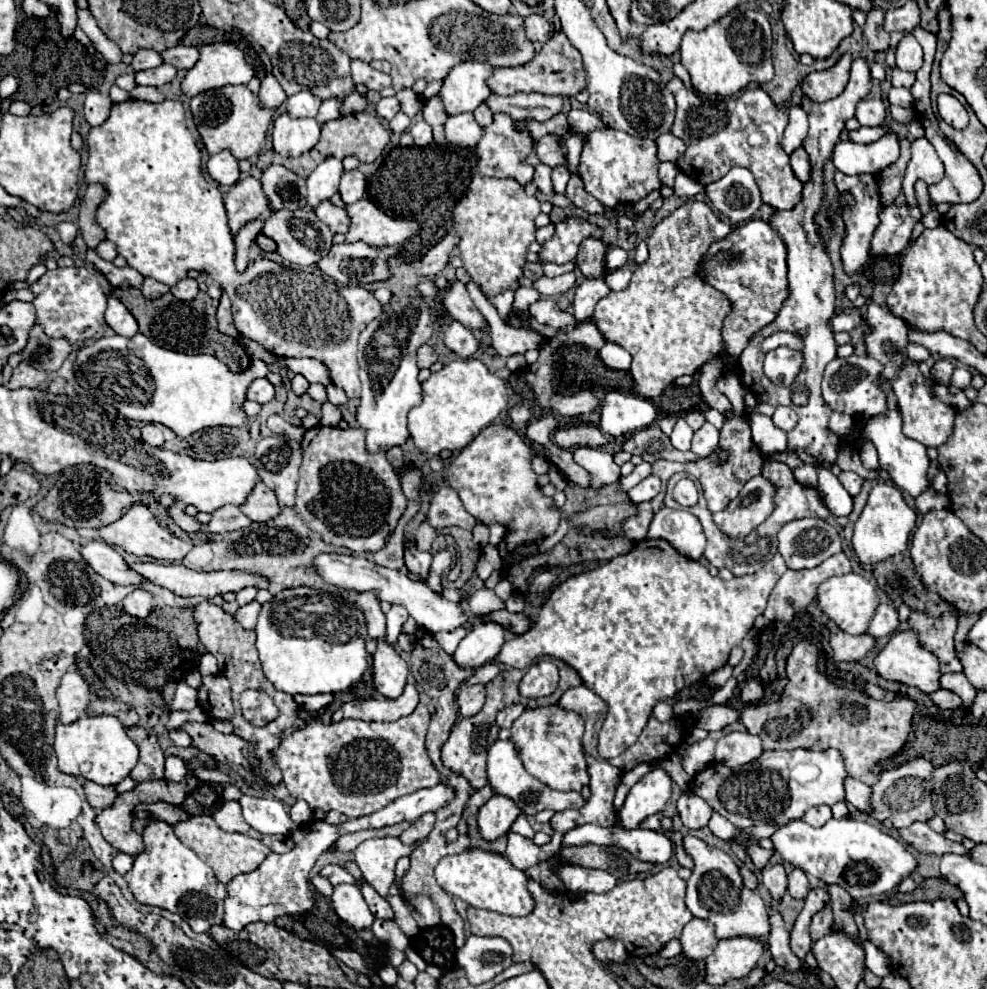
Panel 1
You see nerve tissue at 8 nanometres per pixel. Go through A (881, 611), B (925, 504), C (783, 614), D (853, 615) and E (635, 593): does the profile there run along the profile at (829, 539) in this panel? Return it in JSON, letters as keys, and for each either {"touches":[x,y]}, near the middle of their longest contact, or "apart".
{"A":"apart","B":"apart","C":{"touches":[815,565]},"D":"apart","E":{"touches":[784,559]}}

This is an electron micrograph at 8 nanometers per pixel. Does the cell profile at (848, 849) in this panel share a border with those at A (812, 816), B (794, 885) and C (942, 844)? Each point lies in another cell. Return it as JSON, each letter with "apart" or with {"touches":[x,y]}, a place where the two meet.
{"A":{"touches":[813,825]},"B":{"touches":[803,871]},"C":{"touches":[905,843]}}

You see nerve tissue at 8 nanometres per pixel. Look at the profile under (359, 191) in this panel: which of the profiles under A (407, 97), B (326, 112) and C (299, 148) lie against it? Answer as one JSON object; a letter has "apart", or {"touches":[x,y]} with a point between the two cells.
{"A":"apart","B":"apart","C":"apart"}

